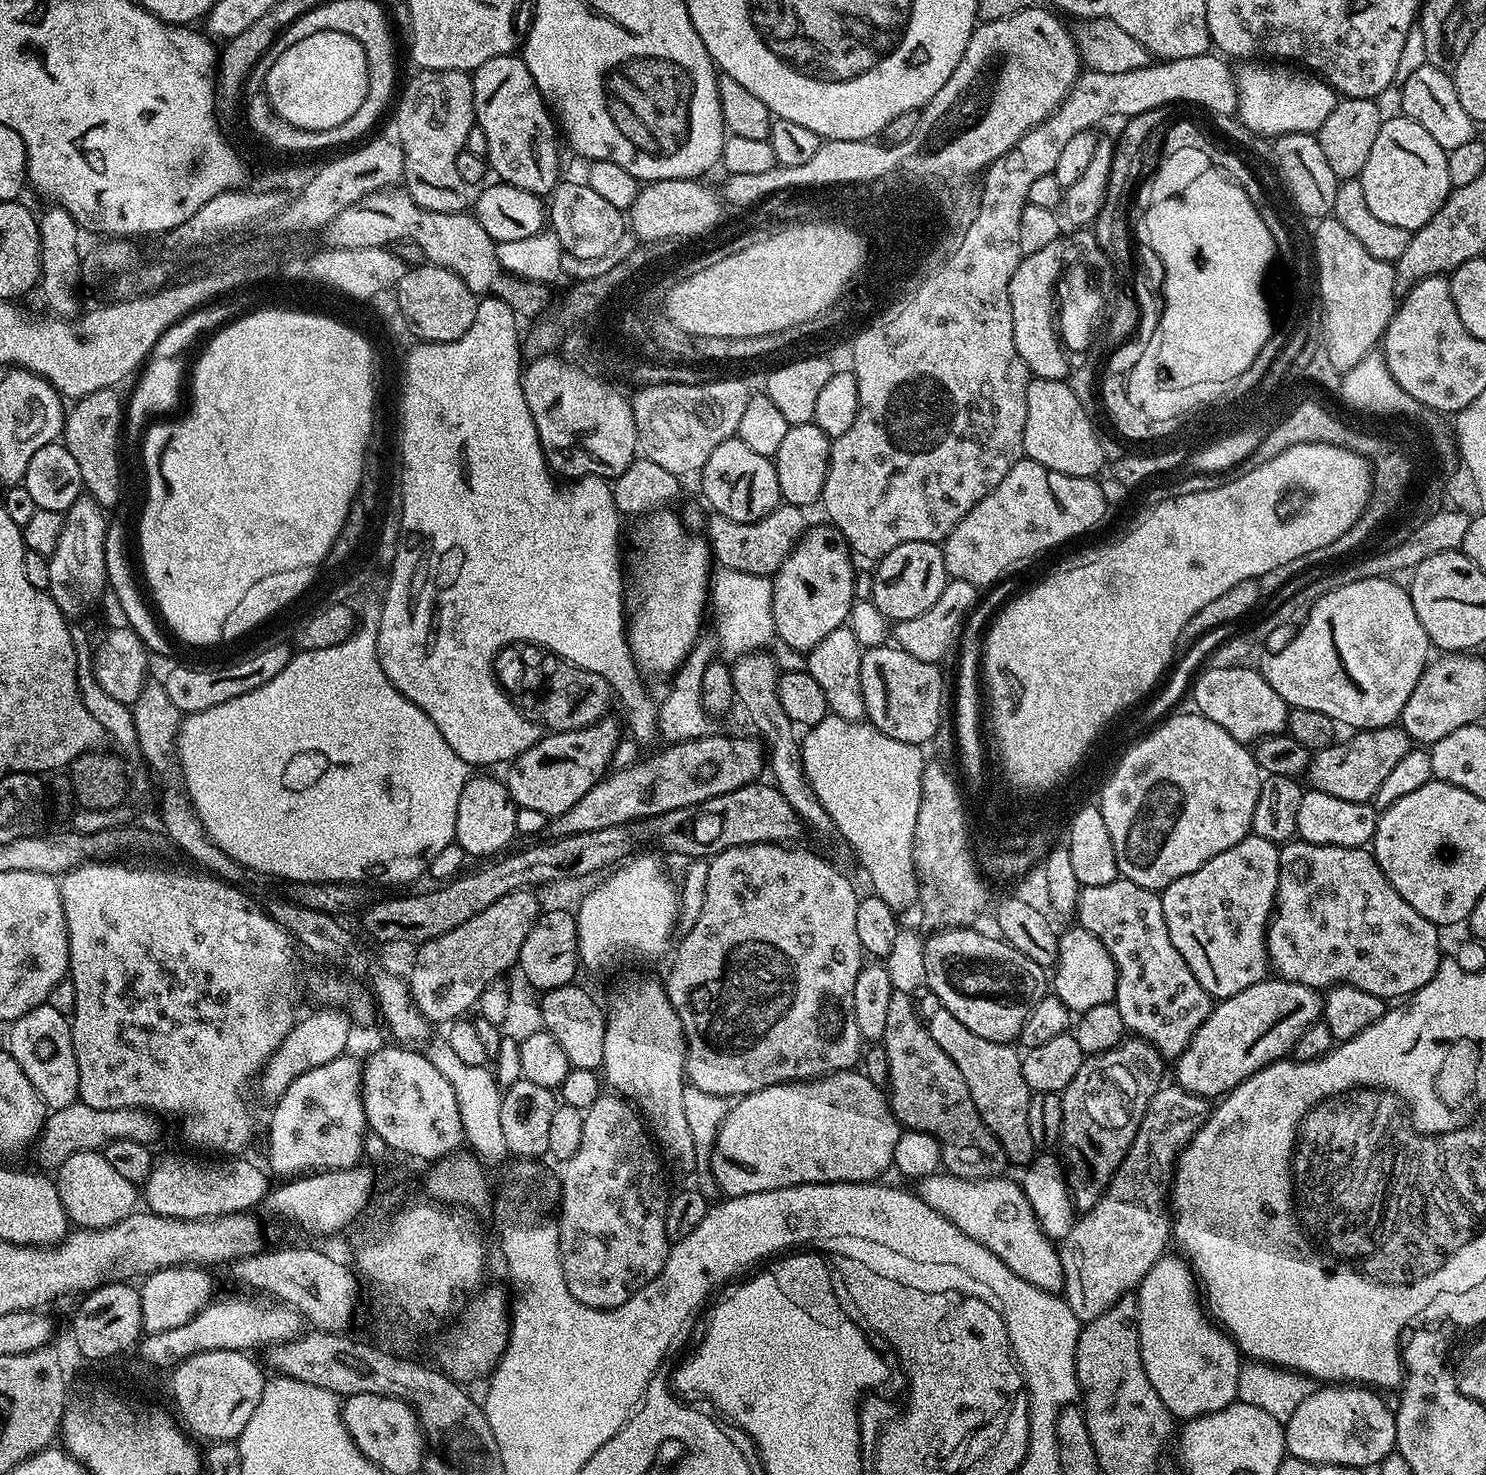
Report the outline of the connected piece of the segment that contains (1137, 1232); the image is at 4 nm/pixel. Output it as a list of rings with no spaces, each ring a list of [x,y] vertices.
[[[1161,1086],[1150,1098],[1146,1106],[1146,1114],[1138,1126],[1138,1134],[1134,1134],[1134,1142],[1130,1150],[1126,1150],[1126,1158],[1118,1166],[1114,1178],[1106,1186],[1095,1206],[1077,1219],[1070,1234],[1059,1241],[1060,1261],[1064,1267],[1064,1278],[1069,1289],[1080,1292],[1080,1296],[1067,1297],[1070,1310],[1074,1310],[1081,1322],[1087,1322],[1106,1314],[1123,1296],[1139,1289],[1148,1271],[1165,1255],[1167,1244],[1172,1236],[1172,1220],[1170,1219],[1170,1185],[1174,1175],[1174,1165],[1180,1151],[1192,1143],[1192,1136],[1208,1119],[1210,1104],[1203,1096],[1195,1096],[1179,1086]]]

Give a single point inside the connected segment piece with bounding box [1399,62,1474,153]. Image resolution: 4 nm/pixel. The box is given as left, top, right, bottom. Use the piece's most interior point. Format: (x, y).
(1429, 97)

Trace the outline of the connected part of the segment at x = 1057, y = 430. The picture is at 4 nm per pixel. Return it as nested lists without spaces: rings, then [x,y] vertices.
[[[1029,379],[1026,390],[1026,430],[1024,431],[1024,456],[1029,460],[1038,462],[1050,470],[1058,470],[1062,474],[1071,476],[1095,477],[1100,467],[1105,467],[1101,437],[1096,434],[1096,428],[1092,425],[1093,417],[1088,415],[1078,400],[1074,390],[1068,382],[1062,380],[1038,380]]]

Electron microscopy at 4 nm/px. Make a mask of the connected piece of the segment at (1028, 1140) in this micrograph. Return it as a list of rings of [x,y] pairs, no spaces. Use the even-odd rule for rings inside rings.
[[[932,1006],[928,1016],[926,1012],[926,1023],[930,1038],[934,1038],[934,1042],[946,1050],[946,1058],[958,1066],[982,1122],[986,1122],[990,1134],[998,1138],[1009,1161],[1013,1165],[1027,1166],[1036,1159],[1038,1149],[1034,1146],[1034,1137],[1030,1135],[1030,1098],[1033,1091],[1026,1078],[1022,1078],[1021,1053],[1012,1044],[989,1042],[987,1038],[974,1034],[974,1030],[962,1026],[950,1010],[939,1006]]]

